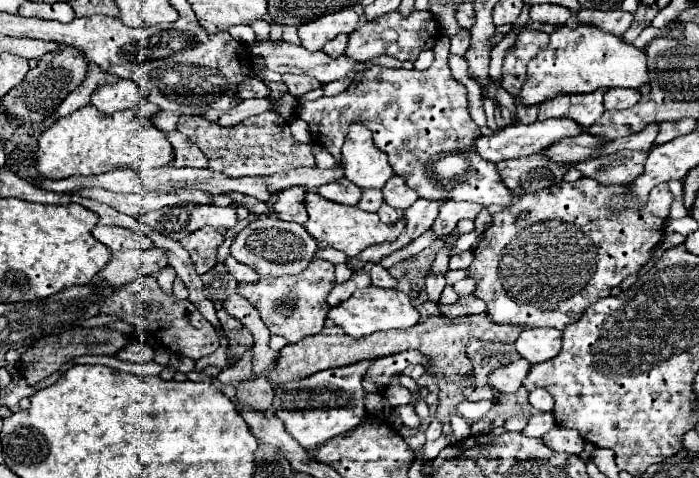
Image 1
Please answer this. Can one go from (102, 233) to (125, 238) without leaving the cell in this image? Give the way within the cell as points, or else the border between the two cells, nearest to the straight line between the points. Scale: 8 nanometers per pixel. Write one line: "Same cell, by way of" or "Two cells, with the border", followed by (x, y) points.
Same cell, by way of (114, 236)

